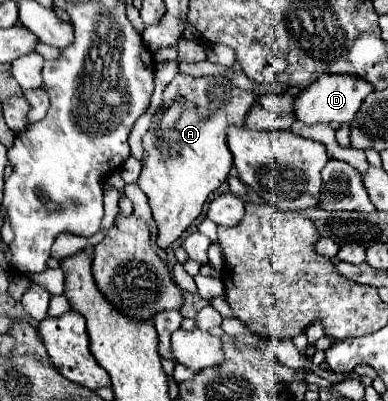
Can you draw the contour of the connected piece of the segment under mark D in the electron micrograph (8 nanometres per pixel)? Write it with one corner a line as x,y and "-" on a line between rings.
322,73
322,77
318,77
318,81
314,81
310,87
306,87
294,101
294,111
296,111
296,119
312,125
312,123
330,123
330,121
338,121
338,123
348,123
352,121
354,113
360,109
362,101
366,99
368,93
372,93
372,85
370,81
362,79
362,77
354,77
354,75
342,75
342,73

